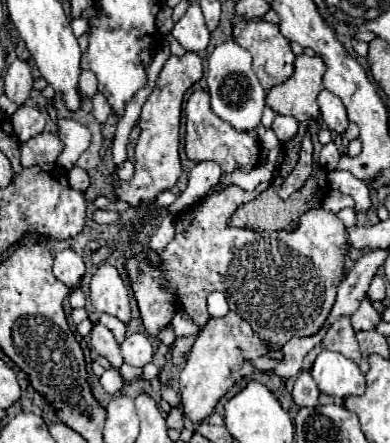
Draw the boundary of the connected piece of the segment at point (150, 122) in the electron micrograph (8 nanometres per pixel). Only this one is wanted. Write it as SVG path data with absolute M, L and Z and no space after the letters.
M190 51L182 57L170 55L168 61L164 63L164 67L156 79L156 87L152 89L146 103L142 105L142 113L140 113L140 121L138 121L138 127L142 129L142 133L140 133L140 139L136 145L134 177L128 183L118 181L118 185L116 185L116 195L120 201L128 201L130 205L138 205L140 201L144 201L144 205L150 209L150 215L156 215L158 207L152 205L154 197L160 191L170 189L178 181L178 177L182 173L180 157L178 157L182 97L200 77L202 77L202 59L198 57L198 53Z

